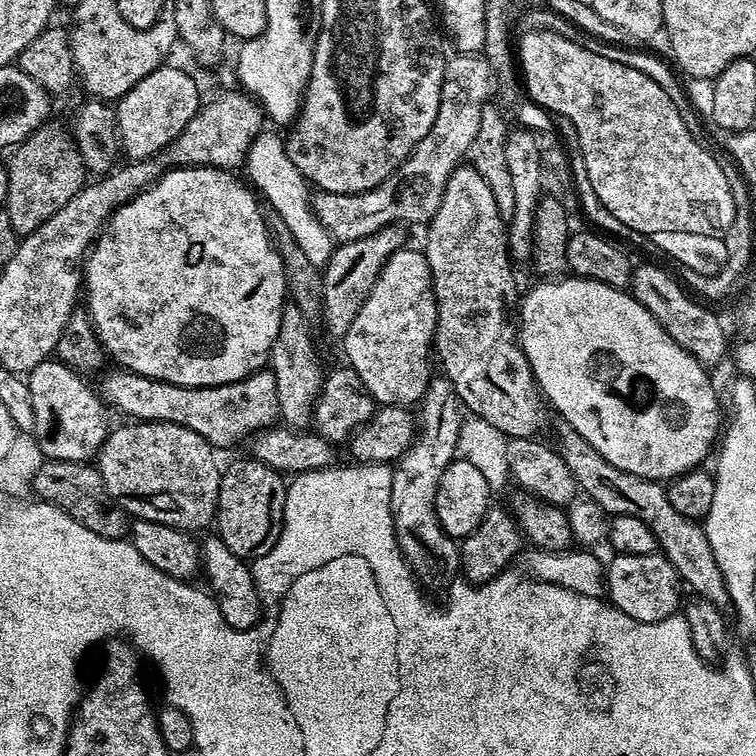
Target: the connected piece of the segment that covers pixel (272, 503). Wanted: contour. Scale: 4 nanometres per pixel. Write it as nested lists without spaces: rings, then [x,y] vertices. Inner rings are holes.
[[[245,458],[229,468],[227,465],[220,478],[214,521],[214,528],[220,531],[219,543],[247,562],[267,554],[274,542],[278,542],[284,525],[285,491],[285,477],[262,462]]]

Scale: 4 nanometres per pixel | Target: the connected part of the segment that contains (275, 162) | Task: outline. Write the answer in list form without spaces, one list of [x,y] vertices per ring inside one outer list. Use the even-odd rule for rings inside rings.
[[[261,131],[248,147],[246,169],[248,168],[249,177],[247,176],[247,179],[251,181],[255,191],[261,197],[265,196],[263,199],[266,203],[274,206],[274,210],[278,210],[278,214],[282,214],[286,226],[290,226],[290,234],[294,234],[298,246],[302,246],[302,250],[306,250],[306,258],[310,258],[310,262],[314,262],[316,268],[323,269],[333,254],[334,241],[330,233],[322,226],[320,217],[313,209],[308,181],[300,173],[298,166],[294,166],[294,162],[290,162],[288,151],[284,148],[285,137],[268,131]]]

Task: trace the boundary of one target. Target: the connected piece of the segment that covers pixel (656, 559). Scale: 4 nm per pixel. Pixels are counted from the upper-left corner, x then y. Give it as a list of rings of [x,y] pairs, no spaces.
[[[616,554],[606,564],[606,596],[613,608],[638,622],[657,624],[671,620],[682,604],[682,581],[674,566],[662,554]]]

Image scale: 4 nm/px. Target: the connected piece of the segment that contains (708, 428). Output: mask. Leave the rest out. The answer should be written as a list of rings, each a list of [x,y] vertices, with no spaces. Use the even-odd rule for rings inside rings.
[[[556,278],[551,282],[540,282],[537,288],[530,289],[525,296],[523,293],[518,304],[518,320],[520,323],[518,343],[530,362],[532,374],[536,377],[536,383],[543,399],[549,405],[552,403],[560,411],[559,419],[574,430],[578,430],[578,434],[582,434],[582,438],[586,438],[586,442],[590,442],[590,446],[594,446],[594,450],[598,450],[598,454],[602,454],[602,458],[606,458],[606,462],[618,466],[618,470],[626,470],[635,476],[657,482],[671,482],[676,477],[683,475],[684,472],[691,472],[692,469],[699,468],[705,463],[703,460],[707,458],[708,451],[711,448],[713,451],[714,445],[722,432],[720,400],[716,397],[716,388],[712,385],[711,378],[708,377],[709,369],[701,364],[699,360],[695,360],[685,348],[680,346],[662,325],[652,317],[650,310],[643,308],[631,294],[593,280]]]

